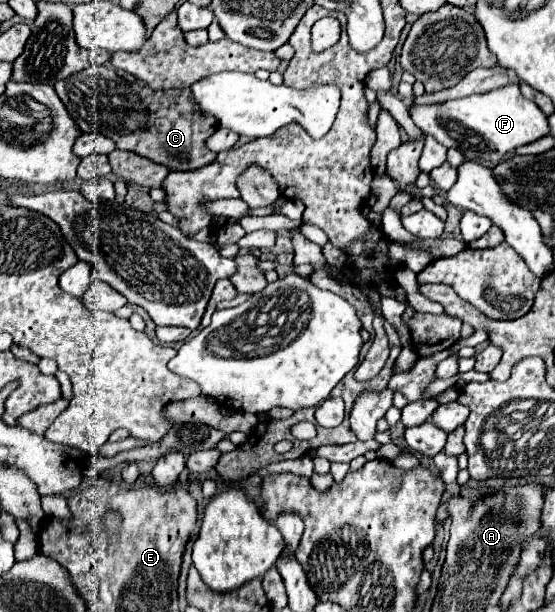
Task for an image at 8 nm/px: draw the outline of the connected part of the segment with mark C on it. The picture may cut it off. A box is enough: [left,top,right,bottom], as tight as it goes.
[55,66,217,170]

